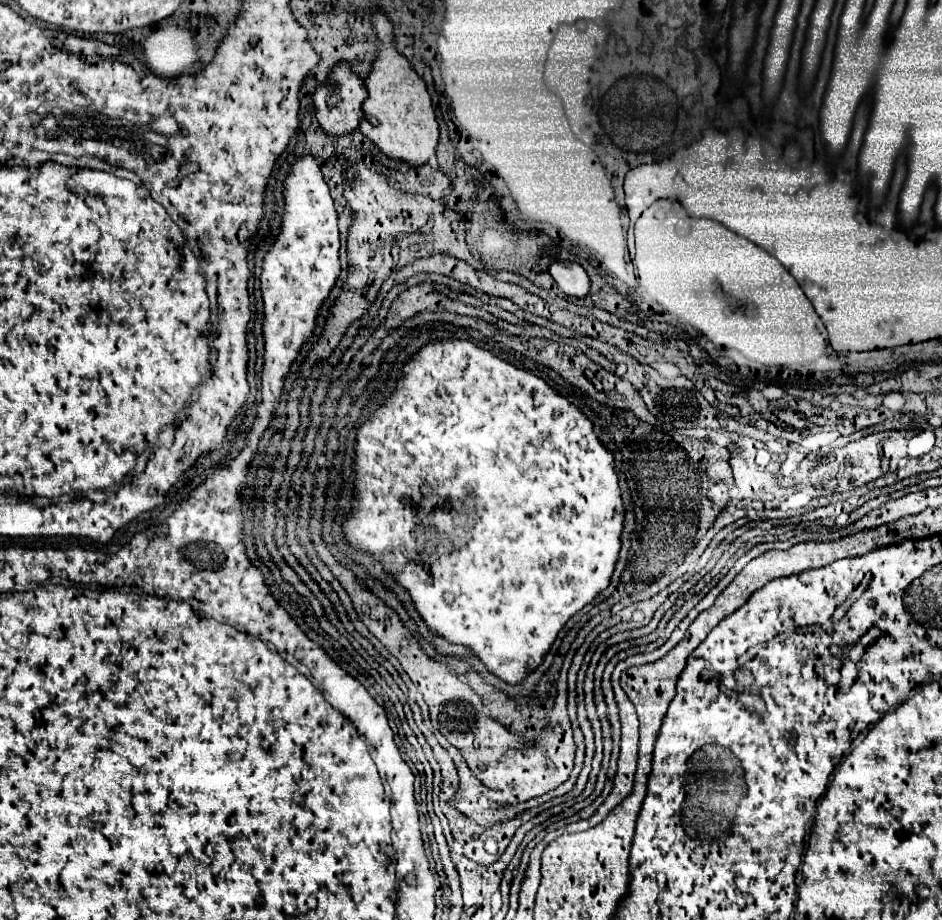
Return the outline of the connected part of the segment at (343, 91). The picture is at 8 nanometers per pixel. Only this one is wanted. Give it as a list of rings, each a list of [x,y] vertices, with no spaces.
[[[340,60],[328,74],[326,82],[322,86],[316,88],[312,100],[316,106],[316,118],[322,126],[324,132],[334,134],[334,136],[342,136],[348,134],[352,130],[358,128],[360,124],[360,116],[362,116],[362,102],[366,100],[366,86],[364,80],[352,70],[352,66],[348,64],[348,60]]]

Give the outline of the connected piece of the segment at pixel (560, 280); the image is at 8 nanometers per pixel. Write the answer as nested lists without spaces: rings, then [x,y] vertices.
[[[552,262],[548,272],[556,280],[558,288],[574,298],[584,298],[590,288],[586,270],[576,262]]]

